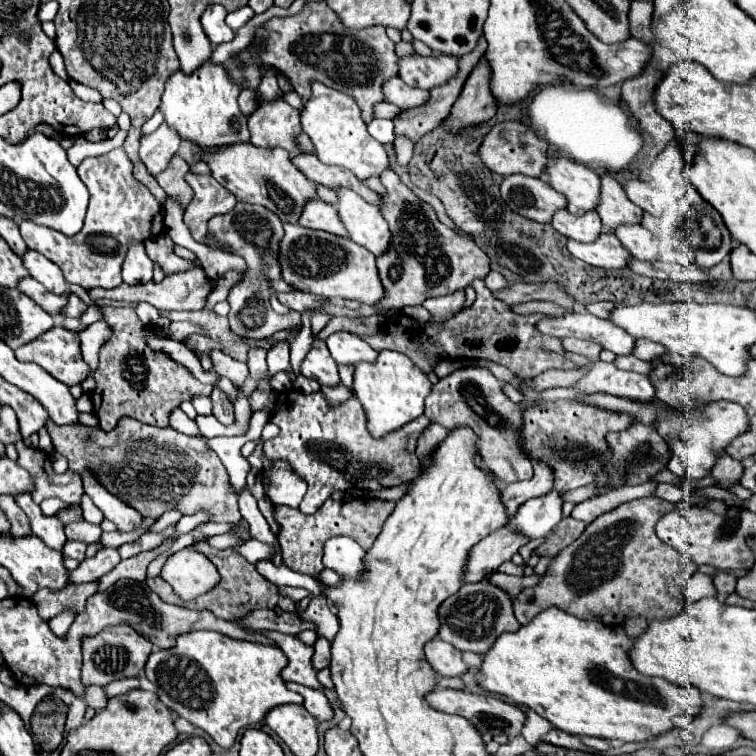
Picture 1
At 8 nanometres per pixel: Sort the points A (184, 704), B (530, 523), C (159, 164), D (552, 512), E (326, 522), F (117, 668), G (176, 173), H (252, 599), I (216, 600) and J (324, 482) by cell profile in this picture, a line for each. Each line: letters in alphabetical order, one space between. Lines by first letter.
A
B D
C
E
F
G
H I
J

